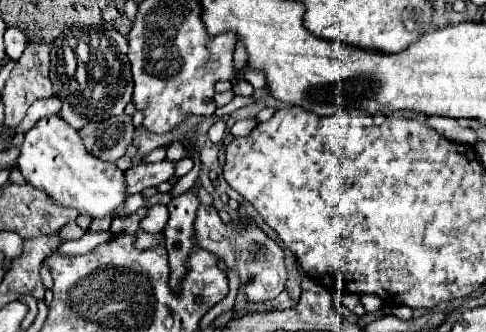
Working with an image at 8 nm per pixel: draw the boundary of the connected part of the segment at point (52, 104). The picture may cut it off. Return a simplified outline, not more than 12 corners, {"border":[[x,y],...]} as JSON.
{"border":[[56,96],[34,100],[24,120],[16,126],[16,136],[22,136],[44,116],[60,112]]}

